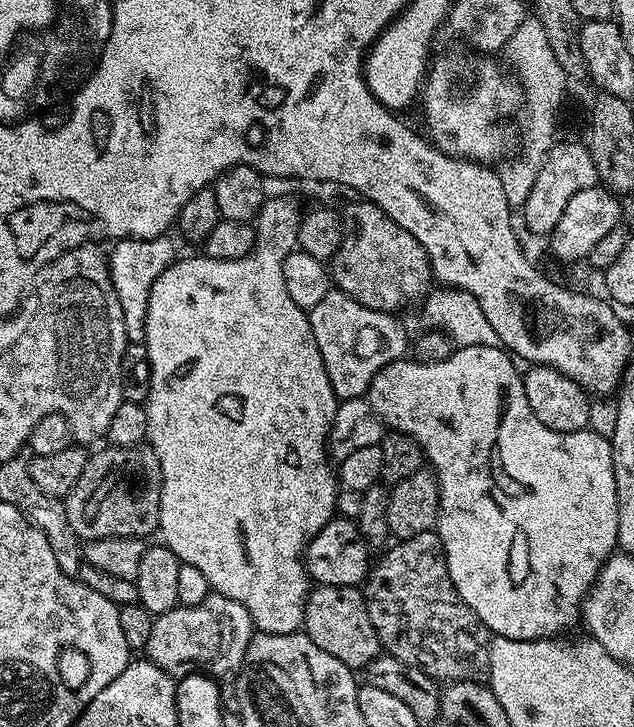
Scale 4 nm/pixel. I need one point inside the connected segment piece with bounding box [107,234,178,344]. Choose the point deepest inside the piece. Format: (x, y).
(135, 265)

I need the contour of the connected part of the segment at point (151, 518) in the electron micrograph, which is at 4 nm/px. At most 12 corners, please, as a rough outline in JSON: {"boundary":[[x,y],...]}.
{"boundary":[[104,446],[62,501],[81,541],[160,527],[154,449]]}

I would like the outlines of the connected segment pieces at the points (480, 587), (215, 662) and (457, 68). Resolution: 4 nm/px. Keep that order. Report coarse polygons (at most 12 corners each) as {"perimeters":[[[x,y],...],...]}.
{"perimeters":[[[503,347],[366,399],[440,487],[489,633],[561,635],[618,545],[610,439],[555,432]],[[209,594],[159,613],[147,659],[173,678],[240,671],[254,625]],[[458,52],[422,85],[441,152],[491,165],[499,124],[521,111],[519,83]]]}

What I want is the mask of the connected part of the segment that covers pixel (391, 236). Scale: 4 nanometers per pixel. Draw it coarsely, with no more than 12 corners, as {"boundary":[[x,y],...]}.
{"boundary":[[356,198],[333,285],[396,314],[433,287],[422,242]]}

